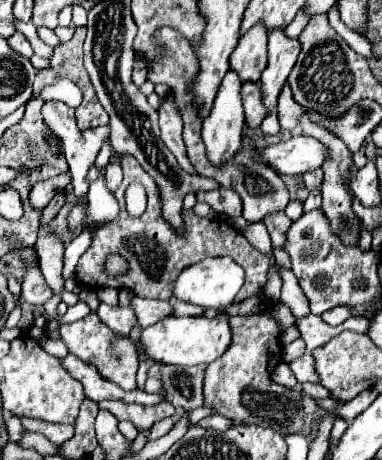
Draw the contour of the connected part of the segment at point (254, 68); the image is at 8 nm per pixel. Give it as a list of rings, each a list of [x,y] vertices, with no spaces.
[[[256,23],[252,31],[240,37],[238,47],[230,55],[230,69],[234,69],[242,81],[258,81],[266,69],[266,45],[268,31],[262,23]]]

